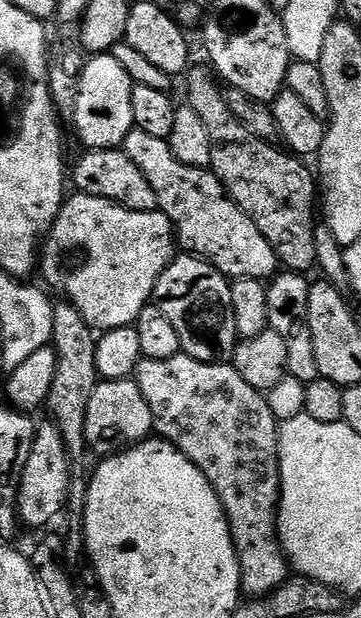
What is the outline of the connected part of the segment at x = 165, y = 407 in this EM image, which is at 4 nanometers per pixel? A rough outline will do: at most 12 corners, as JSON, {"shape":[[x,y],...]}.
{"shape":[[143,358],[154,434],[212,484],[242,594],[292,570],[280,424],[233,364]]}

